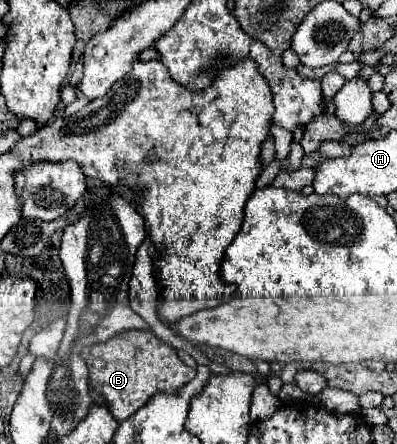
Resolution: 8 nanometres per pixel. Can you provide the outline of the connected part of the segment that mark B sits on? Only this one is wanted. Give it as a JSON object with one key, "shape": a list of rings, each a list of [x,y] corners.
{"shape":[[[123,331],[105,343],[93,343],[83,347],[81,357],[89,367],[91,387],[105,397],[109,413],[117,421],[123,421],[129,415],[137,413],[137,409],[147,403],[151,395],[159,391],[173,393],[195,377],[195,369],[187,367],[179,359],[177,351],[159,337],[155,337],[151,331]]]}

